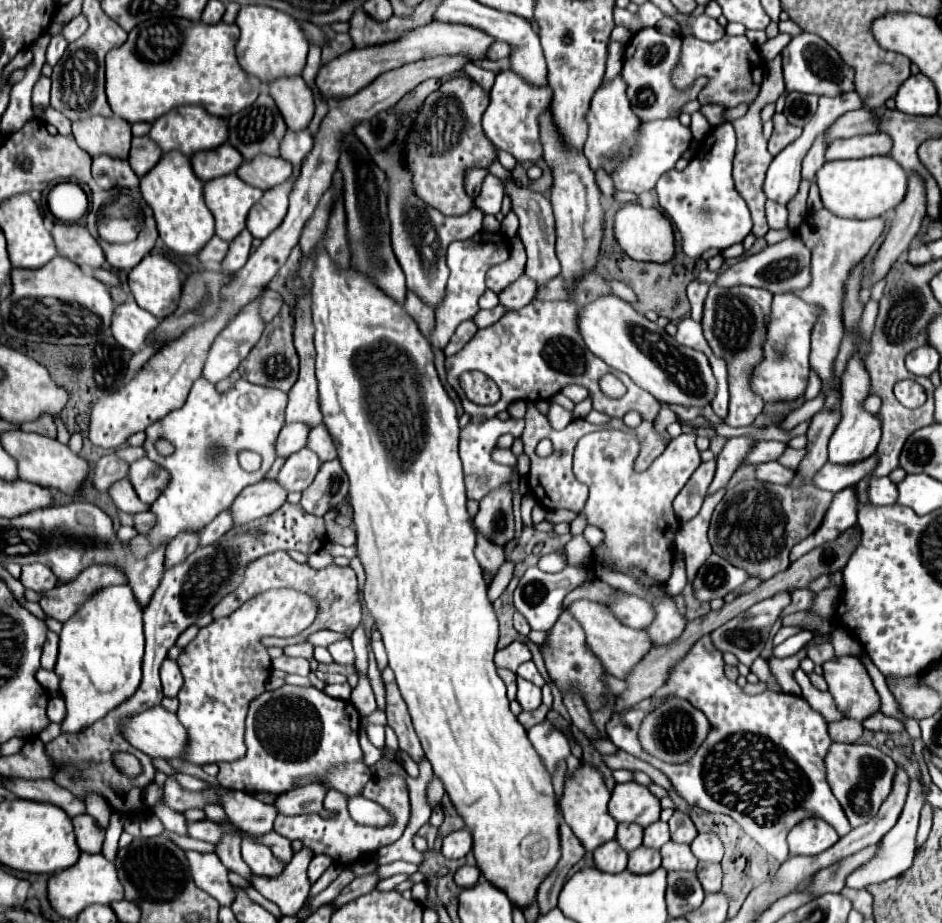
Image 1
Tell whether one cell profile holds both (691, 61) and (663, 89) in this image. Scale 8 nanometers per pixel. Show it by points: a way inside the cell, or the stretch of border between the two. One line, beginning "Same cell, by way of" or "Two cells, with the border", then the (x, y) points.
Two cells, with the border (683, 37), (681, 57), (678, 66), (674, 69), (672, 81), (677, 88), (684, 90), (698, 77), (706, 76), (708, 84), (700, 91), (697, 100)

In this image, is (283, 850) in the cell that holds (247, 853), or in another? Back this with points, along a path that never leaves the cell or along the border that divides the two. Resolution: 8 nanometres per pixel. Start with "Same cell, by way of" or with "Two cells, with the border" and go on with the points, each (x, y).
Two cells, with the border (252, 836), (253, 840), (257, 841), (259, 844), (269, 847), (276, 857), (279, 857), (283, 862), (286, 862), (287, 864)

